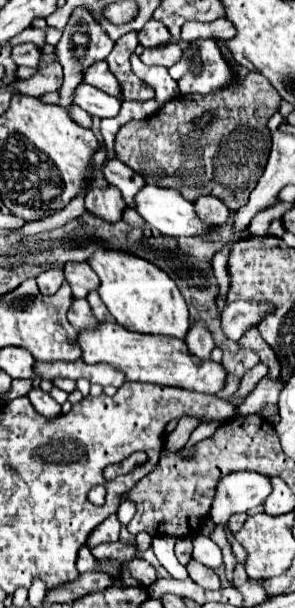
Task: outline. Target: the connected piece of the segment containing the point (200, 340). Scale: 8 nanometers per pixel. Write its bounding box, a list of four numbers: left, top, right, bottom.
[185,323,215,359]

